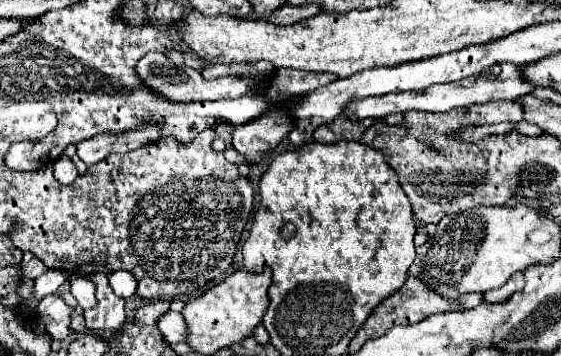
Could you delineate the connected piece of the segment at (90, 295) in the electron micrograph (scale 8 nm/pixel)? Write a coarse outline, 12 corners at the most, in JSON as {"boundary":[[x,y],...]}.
{"boundary":[[70,276],[70,292],[84,310],[96,306],[90,278]]}

